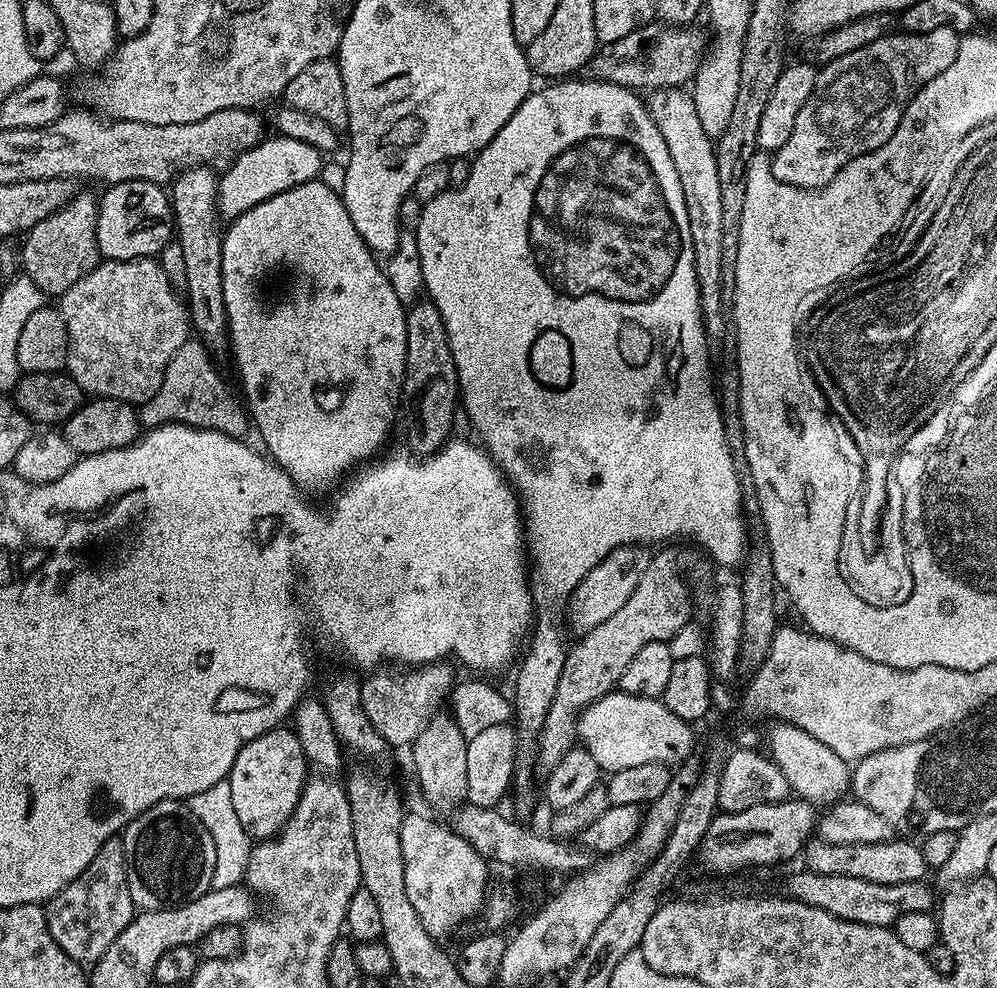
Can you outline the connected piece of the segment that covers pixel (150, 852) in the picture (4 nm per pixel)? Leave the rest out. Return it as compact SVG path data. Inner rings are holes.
M163 800L150 810L138 814L134 822L124 827L122 833L126 866L128 867L128 889L133 905L145 912L157 912L163 908L178 908L194 898L202 898L212 888L214 878L214 841L206 834L206 826L194 818L187 803L178 800Z

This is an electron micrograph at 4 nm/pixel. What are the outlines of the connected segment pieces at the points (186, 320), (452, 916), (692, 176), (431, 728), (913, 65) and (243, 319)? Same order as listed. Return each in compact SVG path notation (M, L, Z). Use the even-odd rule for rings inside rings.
M141 258L139 260L104 260L97 264L90 274L78 278L70 290L59 297L58 307L66 322L68 331L67 375L89 397L105 396L124 400L127 404L145 404L158 386L170 358L190 339L190 317L185 301L178 297L177 289L166 278L159 259Z
M409 811L402 822L402 858L406 895L414 906L422 926L437 938L448 936L463 920L479 913L489 895L489 861L478 854L451 827L438 824L431 815ZM429 816L429 817L428 817Z
M680 88L657 89L647 101L646 107L658 126L660 136L670 150L674 170L678 170L678 182L682 182L682 198L686 198L686 218L690 218L690 242L694 246L694 270L698 278L700 309L704 315L704 330L709 337L716 338L724 332L726 320L726 293L722 290L722 186L718 186L718 162L713 137L706 134L698 118L691 95Z
M437 714L418 734L410 746L412 764L416 767L416 776L420 779L420 792L424 800L433 808L431 811L451 813L457 806L463 805L468 798L466 790L466 746L468 738L460 732L459 726L451 715Z
M953 28L930 30L930 34L893 34L878 38L878 42L870 42L870 46L862 46L862 50L854 50L854 54L842 54L842 58L823 65L816 73L814 90L810 98L806 98L806 106L798 110L798 119L786 146L771 157L772 176L778 178L778 182L786 182L795 188L815 190L829 184L846 162L882 146L894 134L916 91L926 86L930 78L938 78L938 74L954 62L954 54L958 54L960 49L960 38L961 33Z
M319 178L302 186L294 186L285 192L279 192L269 200L263 200L258 206L235 217L229 224L232 225L229 228L227 225L220 241L222 294L228 315L230 352L236 355L236 368L240 371L240 384L244 387L243 399L246 401L246 411L255 431L257 428L261 438L264 439L263 447L267 455L290 474L292 481L301 490L312 493L319 488L331 489L332 480L339 481L349 470L371 461L385 447L383 444L387 442L388 435L392 432L392 423L396 420L396 407L402 404L401 396L404 390L408 317L406 306L394 294L381 261L366 246L358 230L354 230L354 222L350 222L350 214L346 214L343 195L330 190L330 186L326 186Z

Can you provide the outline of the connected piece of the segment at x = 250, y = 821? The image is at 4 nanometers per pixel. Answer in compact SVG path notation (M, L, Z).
M291 727L272 728L266 734L246 742L246 746L238 750L238 758L234 758L234 766L227 779L242 830L246 830L246 834L256 842L279 835L294 812L309 775L310 761Z

